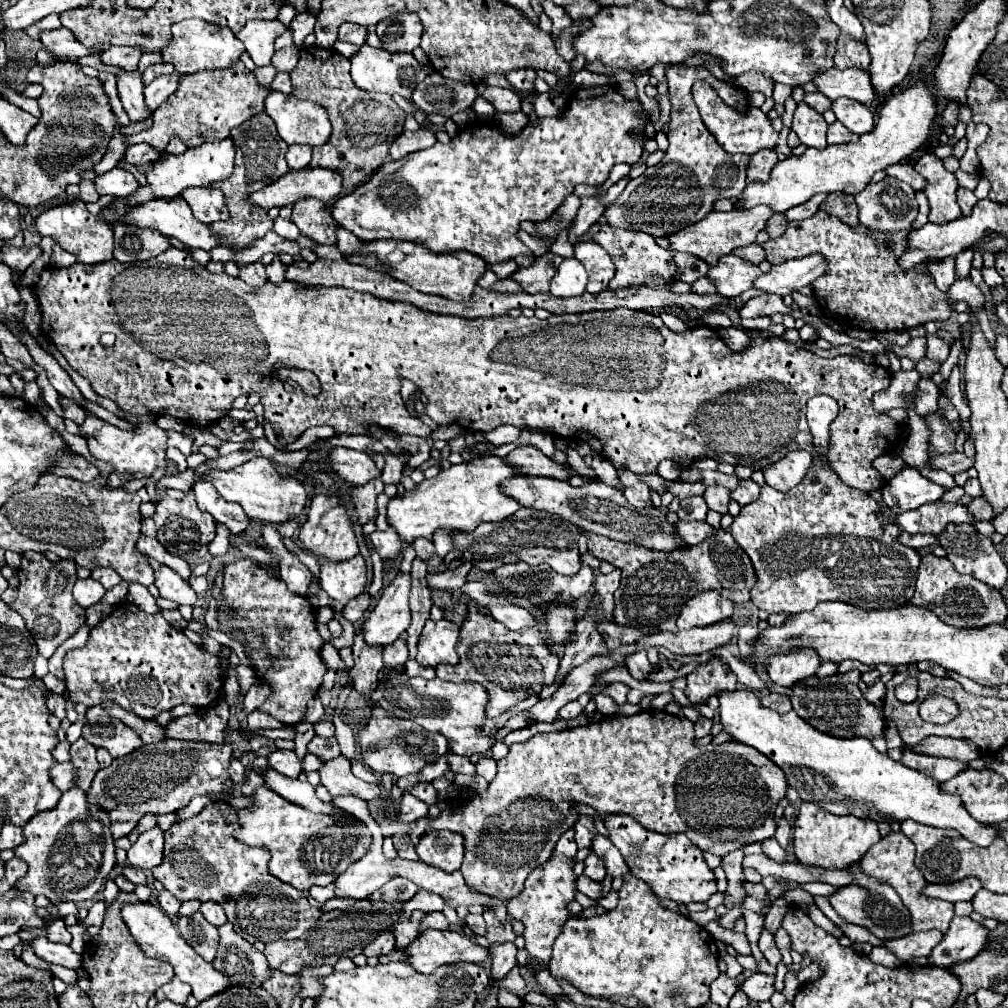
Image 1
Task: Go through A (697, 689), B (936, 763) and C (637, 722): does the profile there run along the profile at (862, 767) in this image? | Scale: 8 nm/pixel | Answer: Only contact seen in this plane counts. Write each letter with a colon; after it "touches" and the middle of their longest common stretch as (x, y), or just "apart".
A: touches (727, 691)
B: touches (920, 771)
C: touches (765, 756)

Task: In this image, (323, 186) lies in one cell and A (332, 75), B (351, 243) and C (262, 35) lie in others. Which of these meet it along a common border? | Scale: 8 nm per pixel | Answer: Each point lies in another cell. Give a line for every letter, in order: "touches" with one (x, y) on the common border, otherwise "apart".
A: touches (332, 169)
B: apart
C: apart

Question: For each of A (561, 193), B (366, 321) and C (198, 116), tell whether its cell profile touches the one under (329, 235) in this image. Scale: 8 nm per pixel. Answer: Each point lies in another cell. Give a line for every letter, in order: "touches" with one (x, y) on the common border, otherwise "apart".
A: touches (333, 217)
B: apart
C: apart

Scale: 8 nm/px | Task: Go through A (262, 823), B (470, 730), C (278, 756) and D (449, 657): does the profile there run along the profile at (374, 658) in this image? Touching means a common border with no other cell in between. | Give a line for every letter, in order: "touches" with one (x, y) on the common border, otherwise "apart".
A: apart
B: touches (378, 676)
C: apart
D: apart

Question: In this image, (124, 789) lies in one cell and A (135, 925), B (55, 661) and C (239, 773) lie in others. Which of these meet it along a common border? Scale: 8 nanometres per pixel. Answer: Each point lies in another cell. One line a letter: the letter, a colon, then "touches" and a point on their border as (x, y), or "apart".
A: apart
B: apart
C: touches (229, 773)

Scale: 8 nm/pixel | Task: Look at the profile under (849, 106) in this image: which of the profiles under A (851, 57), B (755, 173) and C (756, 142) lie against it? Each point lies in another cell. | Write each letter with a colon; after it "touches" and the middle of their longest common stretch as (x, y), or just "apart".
A: apart
B: apart
C: apart

